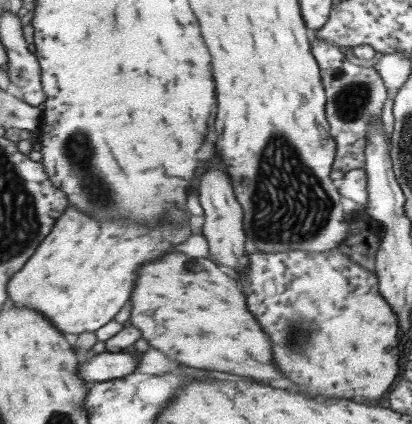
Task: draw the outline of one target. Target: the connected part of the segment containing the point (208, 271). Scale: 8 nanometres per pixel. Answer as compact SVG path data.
M172 252L166 254L158 260L152 260L152 264L146 264L146 268L142 268L142 276L138 276L138 288L134 288L134 296L130 300L132 304L132 326L142 330L142 336L158 350L162 350L170 360L178 360L186 366L194 366L194 368L210 368L210 370L220 370L220 372L234 372L234 374L242 374L242 376L254 376L254 378L280 378L280 370L274 364L274 356L272 356L272 342L268 340L268 334L262 332L262 326L258 324L258 320L252 316L252 312L248 310L248 306L244 308L244 292L238 288L238 282L234 278L230 278L228 274L224 274L220 270L218 264L214 264L208 258L190 258L186 254L180 252Z

